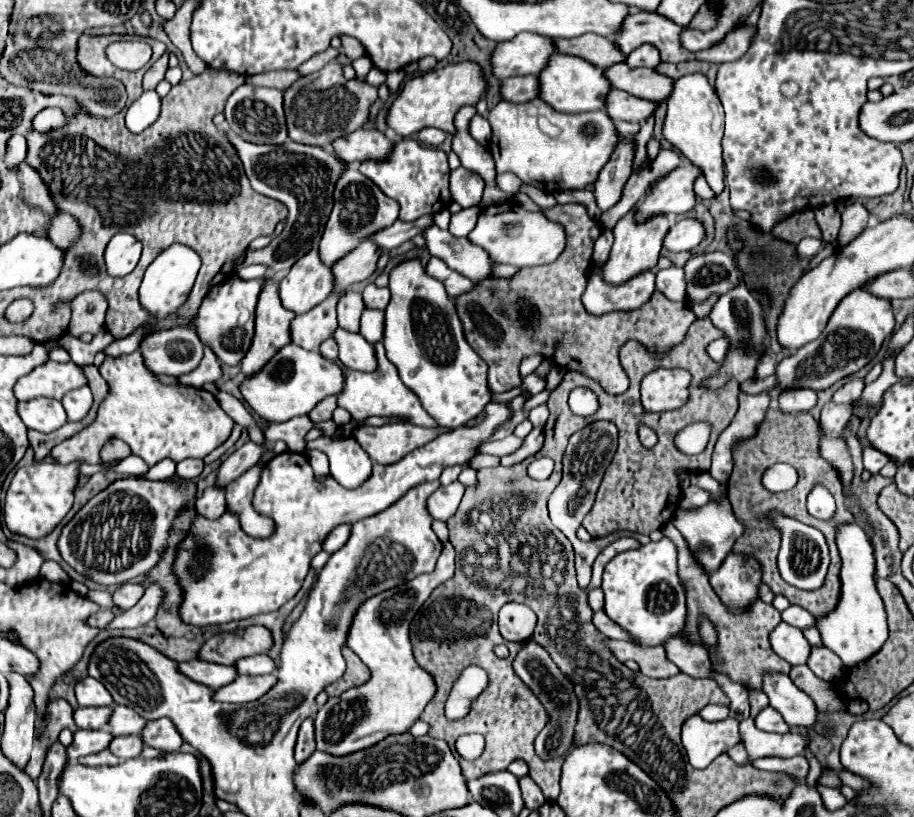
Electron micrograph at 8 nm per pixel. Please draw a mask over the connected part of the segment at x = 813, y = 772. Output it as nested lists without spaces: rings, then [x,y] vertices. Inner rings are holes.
[[[806,747],[804,755],[807,758],[810,766],[809,773],[807,775],[807,784],[809,786],[815,786],[817,779],[821,775],[822,765],[809,747]]]

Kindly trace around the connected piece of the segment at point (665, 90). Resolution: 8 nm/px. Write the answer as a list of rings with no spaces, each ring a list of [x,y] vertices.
[[[616,63],[616,67],[606,67],[604,77],[612,83],[614,89],[628,91],[630,95],[636,95],[640,99],[652,99],[654,103],[668,99],[674,85],[670,77],[664,77],[654,69],[646,67],[632,69],[626,63]]]

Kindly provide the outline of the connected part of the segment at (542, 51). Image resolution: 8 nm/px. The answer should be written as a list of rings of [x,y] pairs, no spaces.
[[[520,33],[516,39],[496,45],[492,51],[492,75],[506,79],[514,75],[538,75],[548,57],[554,53],[554,45],[548,37],[536,33]]]

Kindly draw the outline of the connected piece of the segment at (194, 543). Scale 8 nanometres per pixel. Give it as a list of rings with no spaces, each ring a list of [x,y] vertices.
[[[488,403],[484,411],[488,417],[478,427],[458,427],[452,433],[440,435],[408,453],[400,459],[400,463],[374,463],[368,483],[356,489],[340,487],[340,483],[336,483],[330,475],[326,479],[314,477],[304,453],[286,451],[270,459],[264,465],[262,479],[256,487],[254,505],[258,513],[274,519],[274,535],[268,539],[248,537],[237,522],[236,515],[229,510],[214,521],[196,513],[186,539],[178,545],[172,565],[176,581],[182,589],[182,603],[178,609],[180,619],[188,625],[206,627],[278,611],[300,591],[312,557],[322,551],[320,545],[334,527],[342,523],[356,523],[380,513],[398,501],[410,487],[438,479],[448,465],[468,465],[468,461],[476,455],[476,447],[510,417],[506,405]]]

